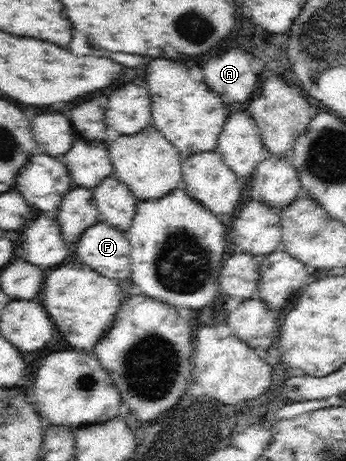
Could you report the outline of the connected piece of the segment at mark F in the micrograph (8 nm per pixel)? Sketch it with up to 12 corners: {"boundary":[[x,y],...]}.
{"boundary":[[98,220],[79,236],[76,254],[107,278],[131,276],[122,229]]}

